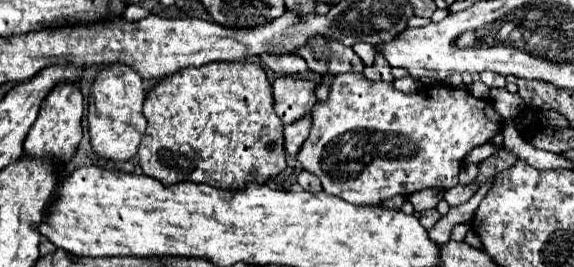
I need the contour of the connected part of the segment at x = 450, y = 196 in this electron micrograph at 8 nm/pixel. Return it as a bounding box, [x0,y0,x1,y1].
[444,185,480,206]

